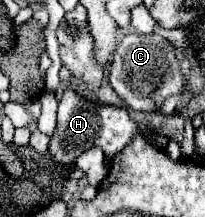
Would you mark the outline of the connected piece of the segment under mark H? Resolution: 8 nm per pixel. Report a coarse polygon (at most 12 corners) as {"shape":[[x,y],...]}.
{"shape":[[68,87],[48,153],[74,165],[95,145],[111,159],[144,137],[126,109],[96,105]]}

